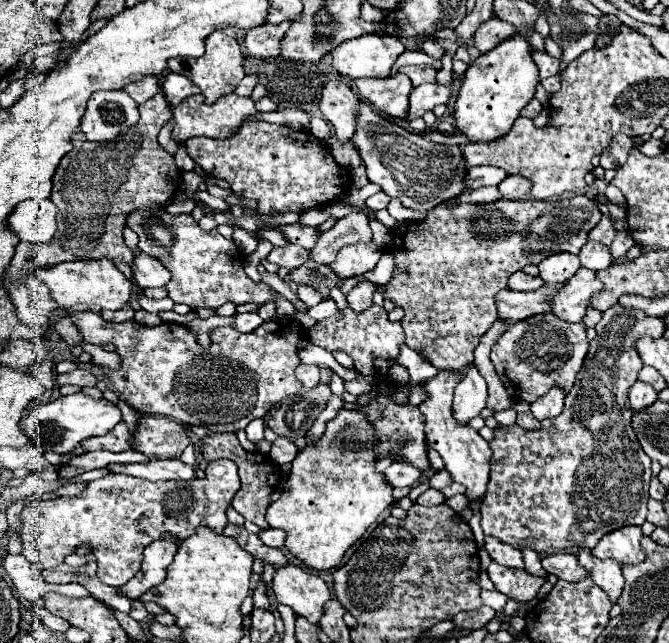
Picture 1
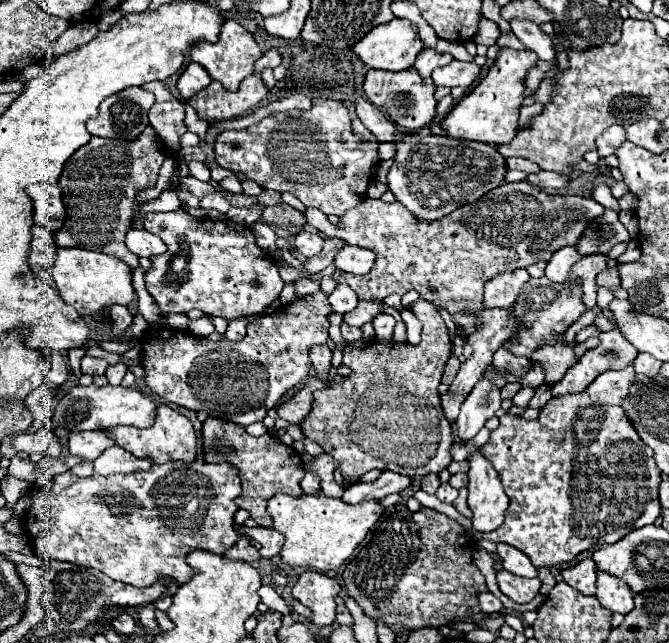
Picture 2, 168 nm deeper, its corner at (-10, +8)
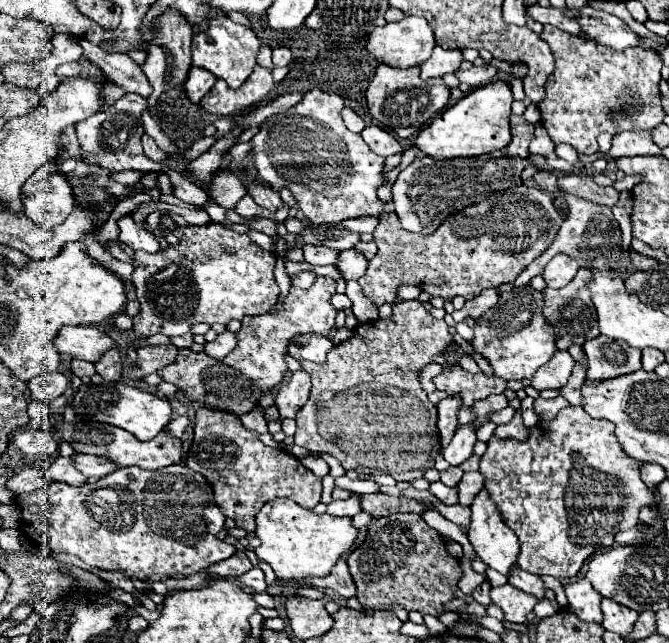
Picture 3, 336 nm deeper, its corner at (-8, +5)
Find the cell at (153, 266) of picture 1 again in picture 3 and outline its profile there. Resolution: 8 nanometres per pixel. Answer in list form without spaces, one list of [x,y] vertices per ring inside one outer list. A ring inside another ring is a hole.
[[[132,215],[120,217],[118,219],[118,227],[120,227],[118,239],[122,243],[126,243],[128,247],[132,247],[134,251],[138,251],[138,249],[144,249],[148,253],[158,253],[160,251],[160,243],[158,243],[156,235],[152,235],[144,227],[136,225],[134,219],[132,219]]]

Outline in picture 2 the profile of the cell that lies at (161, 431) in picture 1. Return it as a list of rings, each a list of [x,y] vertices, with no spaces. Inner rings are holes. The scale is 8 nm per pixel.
[[[166,404],[158,406],[152,428],[110,428],[108,436],[116,442],[116,446],[122,446],[134,456],[142,456],[142,458],[148,456],[156,464],[164,464],[170,460],[180,460],[180,462],[196,460],[196,434],[194,434],[192,422],[184,414],[180,414],[178,410]]]

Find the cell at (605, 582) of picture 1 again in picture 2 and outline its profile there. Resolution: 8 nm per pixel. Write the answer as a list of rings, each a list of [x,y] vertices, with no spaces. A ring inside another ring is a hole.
[[[596,572],[596,574],[598,574],[596,596],[600,604],[612,612],[628,614],[634,608],[634,594],[628,588],[628,584],[624,584],[624,580],[616,576],[608,576],[608,572]]]

